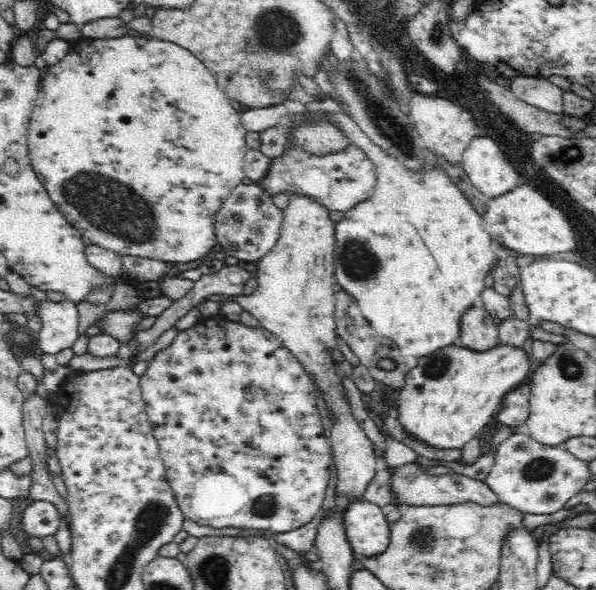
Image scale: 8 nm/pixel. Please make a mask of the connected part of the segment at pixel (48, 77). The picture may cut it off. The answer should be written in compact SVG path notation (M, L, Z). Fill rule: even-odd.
M119 36L118 38L98 38L92 39L92 41L82 41L82 43L74 45L74 53L76 53L76 55L66 55L60 63L48 67L48 71L46 71L46 75L44 75L44 79L42 79L42 89L40 89L40 93L38 93L40 99L38 99L36 107L32 110L32 121L29 121L30 125L28 125L26 131L27 143L30 143L30 153L28 154L31 167L34 168L34 172L38 175L41 184L48 191L50 200L58 207L62 216L82 235L82 238L86 237L90 243L94 243L94 245L102 247L103 249L122 255L158 259L174 265L188 262L193 263L198 259L202 259L202 257L208 256L209 253L212 252L212 249L218 244L215 227L216 215L220 213L224 201L232 195L232 190L236 189L236 187L240 187L240 185L244 185L243 180L248 178L244 172L244 157L246 150L249 149L246 142L249 131L243 126L240 111L232 107L232 99L221 89L217 79L210 73L210 70L192 52L180 47L178 44L170 43L166 40L156 41L156 38L152 39L152 37Z

